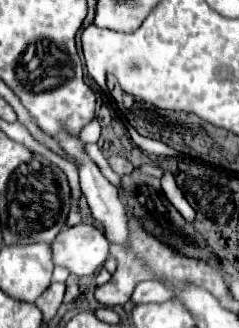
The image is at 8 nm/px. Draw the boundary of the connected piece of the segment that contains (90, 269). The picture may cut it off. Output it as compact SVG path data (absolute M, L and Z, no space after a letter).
M92 224L64 228L52 242L54 264L66 266L76 276L100 272L110 256L110 242L104 232Z

